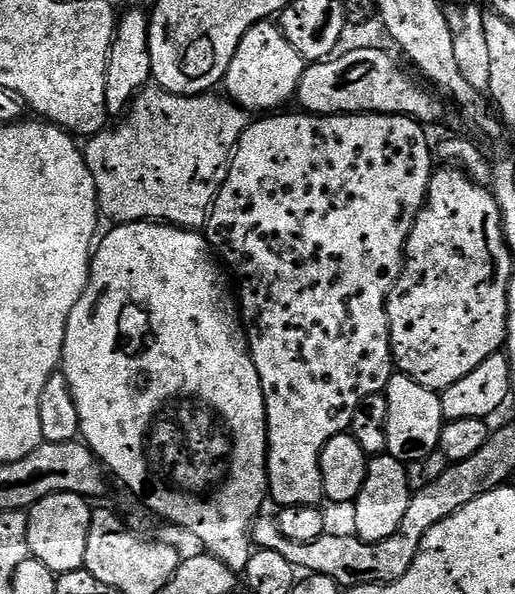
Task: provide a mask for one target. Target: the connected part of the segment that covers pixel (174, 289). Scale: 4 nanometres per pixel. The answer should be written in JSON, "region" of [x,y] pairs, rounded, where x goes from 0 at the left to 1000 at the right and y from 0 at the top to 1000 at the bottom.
{"region":[[[303,370],[235,374],[216,386],[204,401],[200,396],[192,402],[184,416],[171,449],[171,476],[151,512],[144,512],[144,525],[136,525],[124,567],[120,626],[128,633],[128,646],[136,646],[144,682],[151,687],[155,737],[216,793],[221,805],[225,796],[227,808],[260,837],[280,843],[278,857],[289,867],[305,865],[346,891],[375,899],[396,918],[390,921],[402,931],[431,943],[450,960],[470,963],[478,956],[482,938],[493,931],[493,919],[485,911],[489,882],[507,864],[505,850],[513,838],[517,845],[520,832],[520,715],[509,646],[501,620],[493,620],[493,606],[482,584],[482,557],[474,554],[470,524],[452,476],[431,453],[412,416],[404,412],[402,399],[379,386],[313,377]]]}

